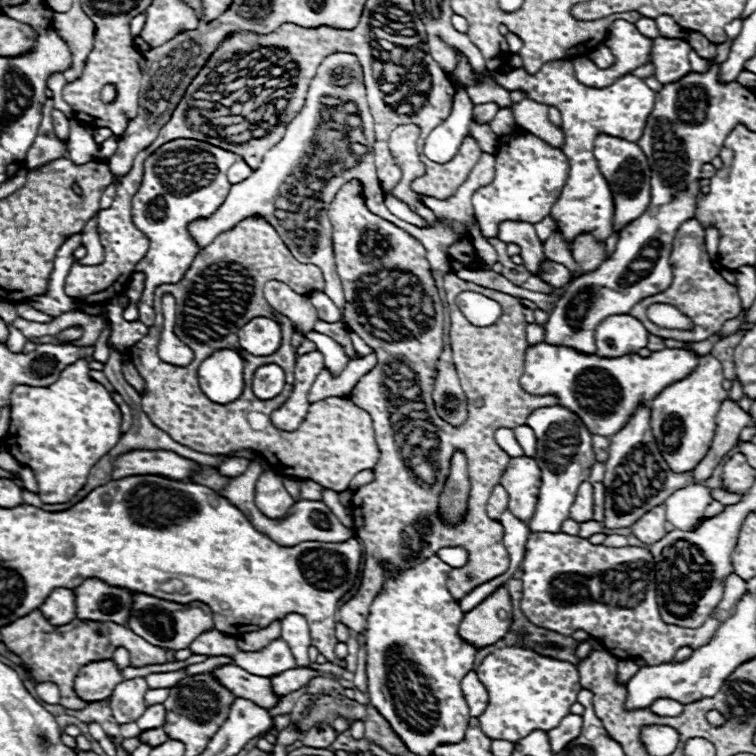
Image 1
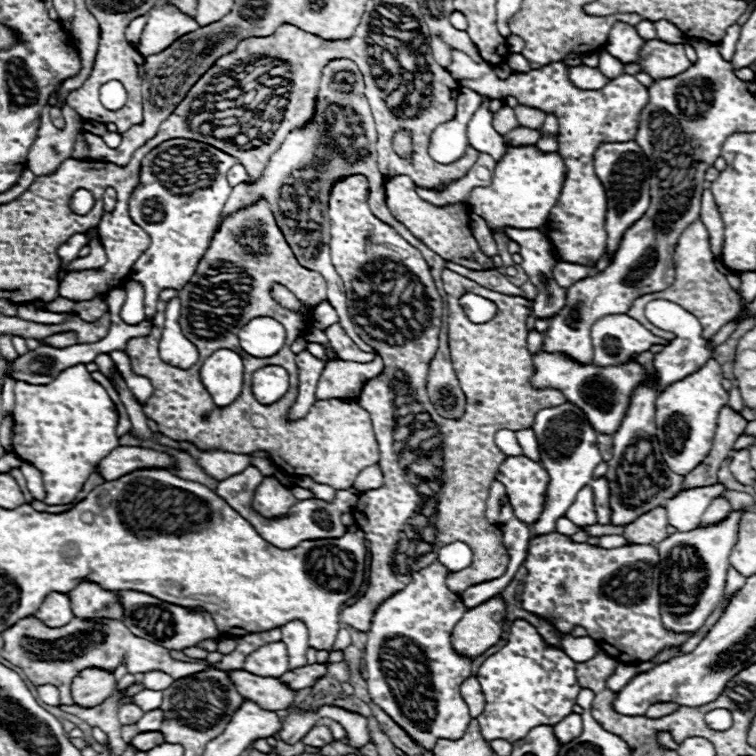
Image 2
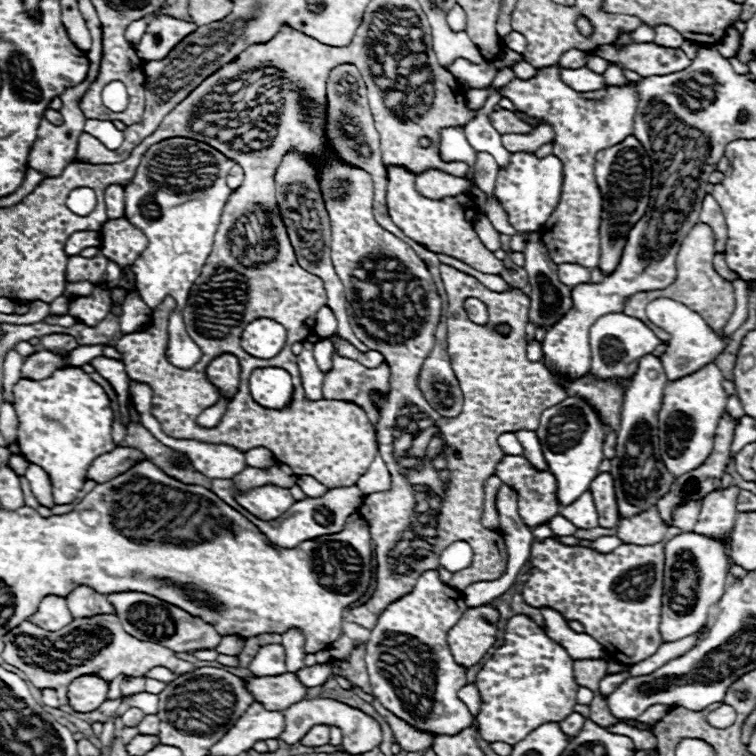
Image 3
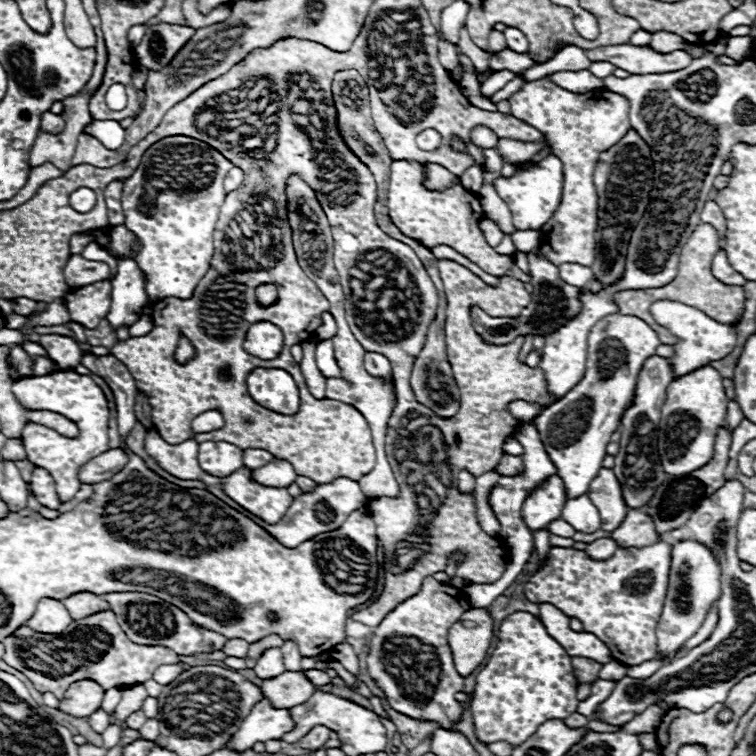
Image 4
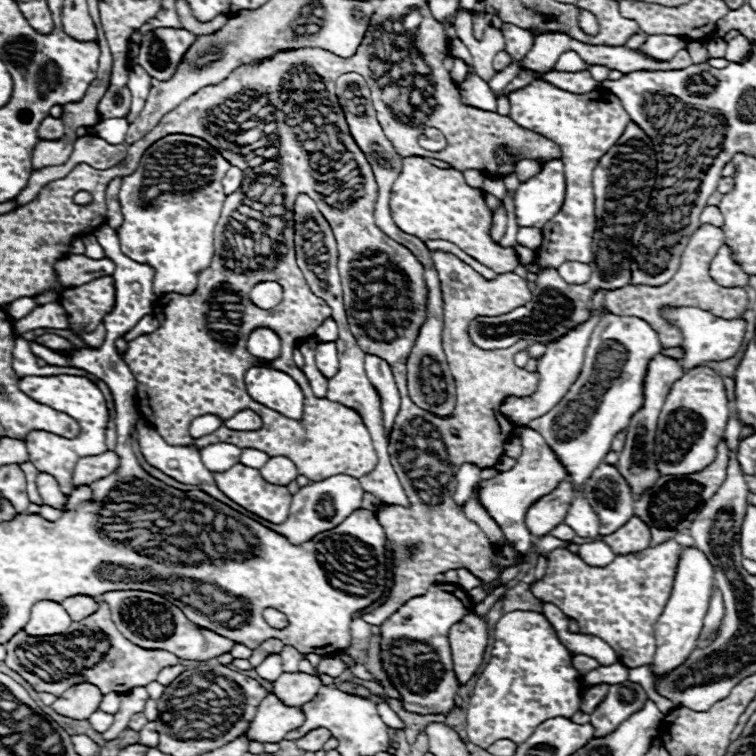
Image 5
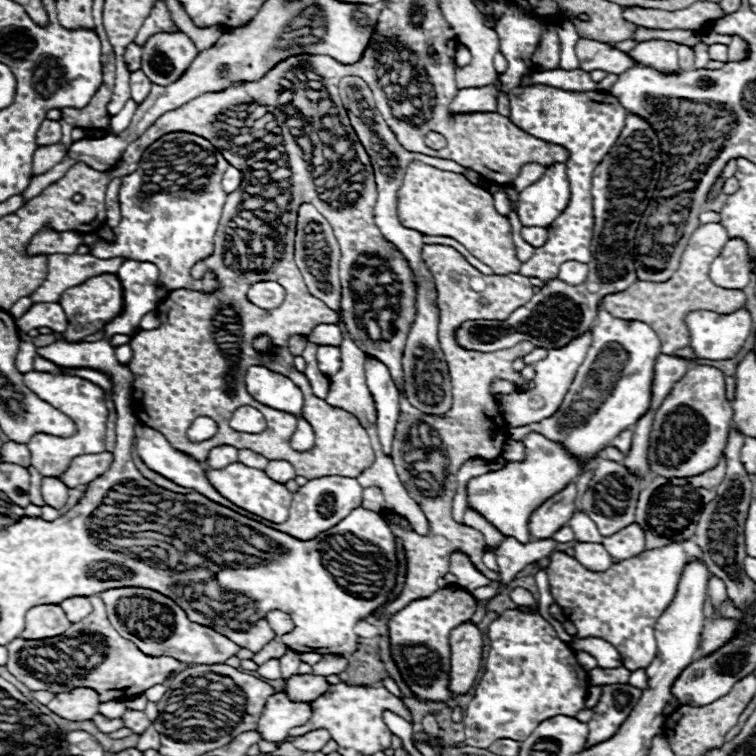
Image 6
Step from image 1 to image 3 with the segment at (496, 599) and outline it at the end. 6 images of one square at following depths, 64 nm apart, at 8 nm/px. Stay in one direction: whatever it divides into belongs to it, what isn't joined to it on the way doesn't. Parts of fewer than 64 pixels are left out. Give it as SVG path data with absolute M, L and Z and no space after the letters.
M492 604L478 608L468 608L462 620L448 632L448 644L454 660L460 666L474 666L486 654L486 650L496 642L496 622L500 614Z

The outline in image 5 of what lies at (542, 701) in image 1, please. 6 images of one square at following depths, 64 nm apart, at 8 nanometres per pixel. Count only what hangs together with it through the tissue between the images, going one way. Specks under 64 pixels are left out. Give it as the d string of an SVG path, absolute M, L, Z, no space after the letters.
M508 612L494 626L494 650L486 668L480 672L474 696L468 704L468 738L480 748L488 748L496 740L514 740L514 744L526 742L542 720L554 716L570 718L580 710L582 702L582 678L572 666L572 654L556 638L548 620L538 612Z

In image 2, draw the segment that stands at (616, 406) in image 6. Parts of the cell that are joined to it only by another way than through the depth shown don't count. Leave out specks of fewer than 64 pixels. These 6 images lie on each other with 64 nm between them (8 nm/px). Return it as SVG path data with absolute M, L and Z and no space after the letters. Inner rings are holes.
M628 314L604 316L592 326L594 362L598 366L628 362L640 352L646 352L652 344L666 346L669 343L669 340L654 336ZM570 402L538 412L538 416L534 416L534 432L540 444L540 464L548 470L550 484L546 488L544 510L540 518L532 524L532 532L550 534L556 532L556 520L566 514L570 504L576 500L580 488L592 480L592 472L602 462L602 456L596 446L596 432L584 418L584 414Z

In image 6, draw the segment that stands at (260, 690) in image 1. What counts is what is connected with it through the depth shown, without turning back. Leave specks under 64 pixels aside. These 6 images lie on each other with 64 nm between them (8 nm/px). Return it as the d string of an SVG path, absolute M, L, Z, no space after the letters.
M298 674L298 676L290 676L284 680L286 686L282 692L286 692L290 696L290 700L304 700L304 702L312 702L318 696L322 696L322 692L328 690L328 682L324 676L314 676L314 674Z

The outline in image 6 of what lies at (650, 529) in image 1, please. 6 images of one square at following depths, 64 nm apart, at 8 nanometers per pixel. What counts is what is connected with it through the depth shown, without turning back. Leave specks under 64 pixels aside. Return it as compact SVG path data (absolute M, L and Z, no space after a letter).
M630 524L626 528L622 528L622 532L616 532L614 536L606 536L602 540L602 544L606 546L606 550L610 550L610 556L614 562L626 560L630 556L636 556L640 552L646 550L646 538L644 538L644 530L640 524Z

